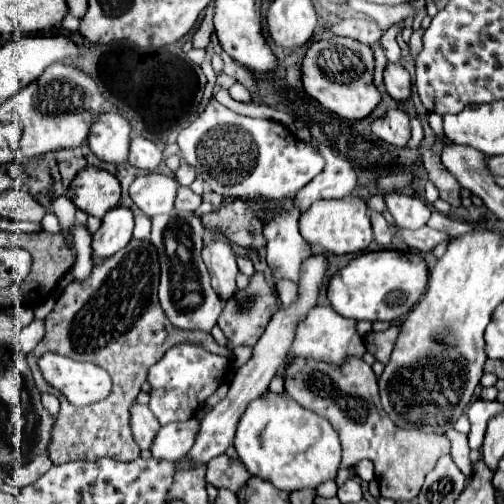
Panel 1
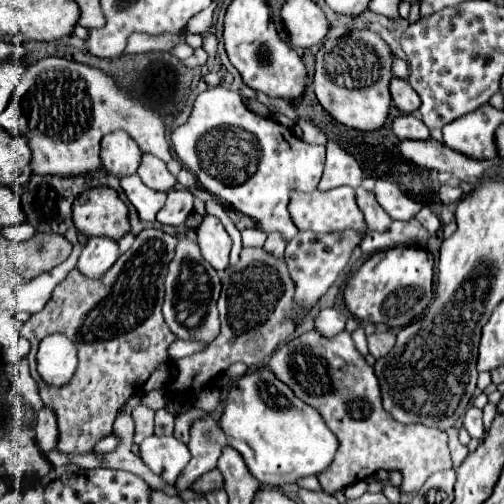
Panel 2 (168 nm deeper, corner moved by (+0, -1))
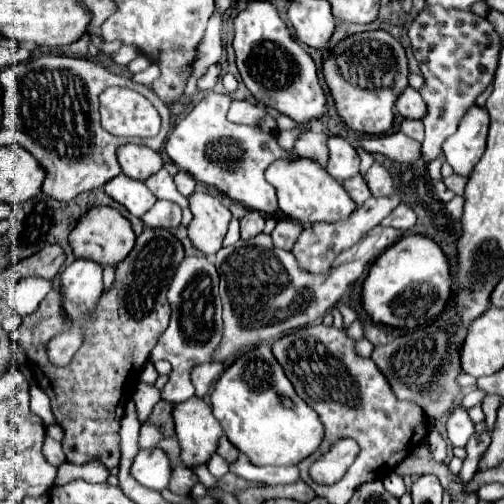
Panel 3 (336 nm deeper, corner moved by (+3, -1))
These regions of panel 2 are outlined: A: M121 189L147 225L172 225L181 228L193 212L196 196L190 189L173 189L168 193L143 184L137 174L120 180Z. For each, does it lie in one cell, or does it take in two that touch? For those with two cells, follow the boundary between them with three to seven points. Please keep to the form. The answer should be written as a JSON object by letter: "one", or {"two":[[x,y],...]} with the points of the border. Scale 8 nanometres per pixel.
{"A":{"two":[[167,193],[164,205],[155,215],[156,223]]}}

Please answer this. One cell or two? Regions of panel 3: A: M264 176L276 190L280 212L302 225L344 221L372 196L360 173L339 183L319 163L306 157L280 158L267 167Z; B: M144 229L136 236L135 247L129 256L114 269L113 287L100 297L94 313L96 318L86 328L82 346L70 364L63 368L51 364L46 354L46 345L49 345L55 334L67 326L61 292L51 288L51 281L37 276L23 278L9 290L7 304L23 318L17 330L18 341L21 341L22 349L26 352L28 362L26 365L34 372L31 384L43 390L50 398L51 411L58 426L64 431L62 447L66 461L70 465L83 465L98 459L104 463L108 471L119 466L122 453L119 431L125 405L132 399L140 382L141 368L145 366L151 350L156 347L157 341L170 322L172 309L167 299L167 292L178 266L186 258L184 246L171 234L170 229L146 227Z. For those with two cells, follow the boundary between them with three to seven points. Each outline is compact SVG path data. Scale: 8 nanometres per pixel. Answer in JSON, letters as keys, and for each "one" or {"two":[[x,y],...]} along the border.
{"A":{"two":[[339,183],[347,194],[357,206]]},"B":{"two":[[51,288],[36,308],[22,317]]}}

